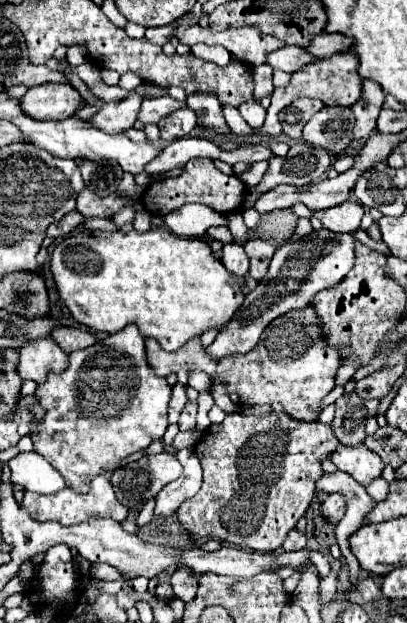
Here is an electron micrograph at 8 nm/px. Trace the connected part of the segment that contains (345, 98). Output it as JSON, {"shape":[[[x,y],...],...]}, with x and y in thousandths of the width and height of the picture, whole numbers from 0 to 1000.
{"shape":[[[857,80],[848,87],[823,87],[823,90],[799,93],[799,96],[779,96],[769,103],[749,106],[744,112],[735,112],[730,119],[720,119],[710,138],[686,141],[686,144],[671,148],[666,170],[656,177],[656,193],[636,205],[636,212],[641,212],[641,218],[651,225],[676,225],[690,215],[690,199],[686,199],[686,186],[681,183],[700,170],[710,170],[725,157],[759,154],[759,157],[779,157],[779,161],[799,164],[799,170],[867,170],[872,164],[882,164],[887,144],[892,144],[892,128],[877,119],[877,87],[867,80]]]}

